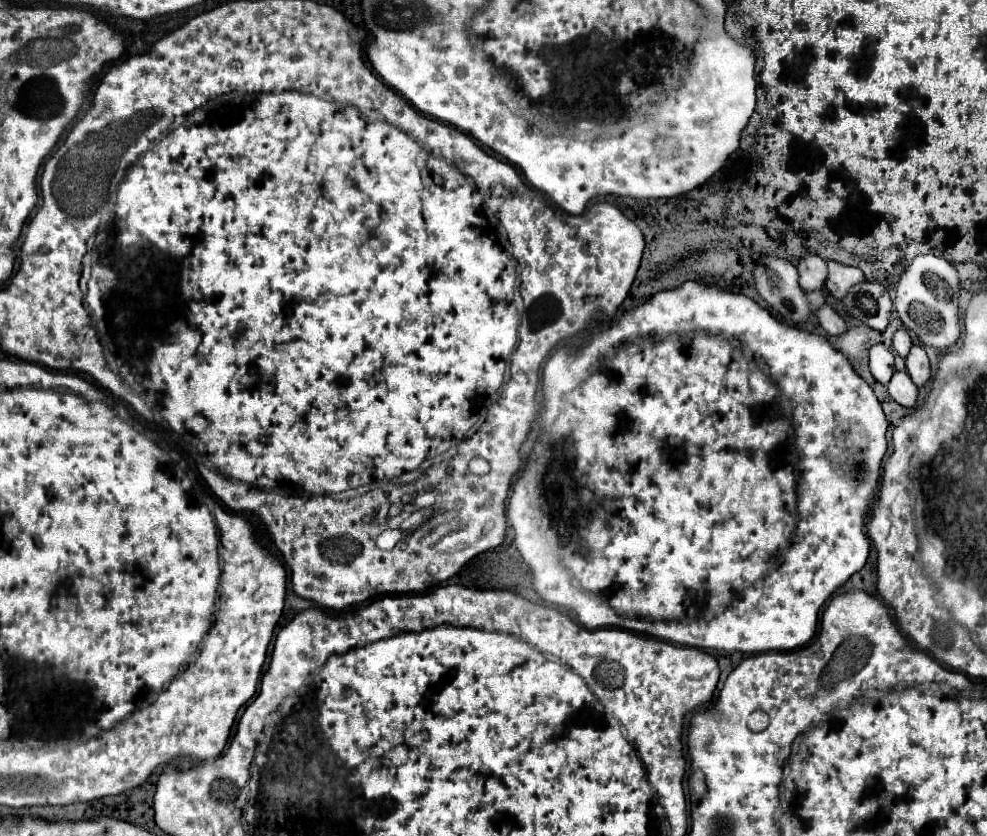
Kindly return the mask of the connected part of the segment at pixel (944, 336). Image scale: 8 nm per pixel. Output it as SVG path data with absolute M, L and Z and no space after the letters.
M935 254L917 256L901 274L897 284L895 310L907 330L913 330L921 344L945 350L959 340L959 274L951 262Z

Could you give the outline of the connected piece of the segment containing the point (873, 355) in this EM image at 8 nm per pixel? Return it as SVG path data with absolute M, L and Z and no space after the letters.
M877 344L869 350L869 366L871 366L873 378L879 384L887 386L887 382L891 380L895 368L893 368L893 354L883 344Z

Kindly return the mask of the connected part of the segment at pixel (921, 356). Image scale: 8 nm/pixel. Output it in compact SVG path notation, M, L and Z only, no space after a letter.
M913 346L907 360L907 372L911 376L911 380L915 382L917 388L923 388L929 378L931 378L931 368L929 368L929 358L925 354L925 350L921 346Z

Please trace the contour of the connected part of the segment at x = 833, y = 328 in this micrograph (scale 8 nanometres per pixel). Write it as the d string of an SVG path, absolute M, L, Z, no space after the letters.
M821 306L817 312L815 312L819 324L823 326L823 330L831 336L841 336L847 332L847 324L845 320L831 308L831 306Z

